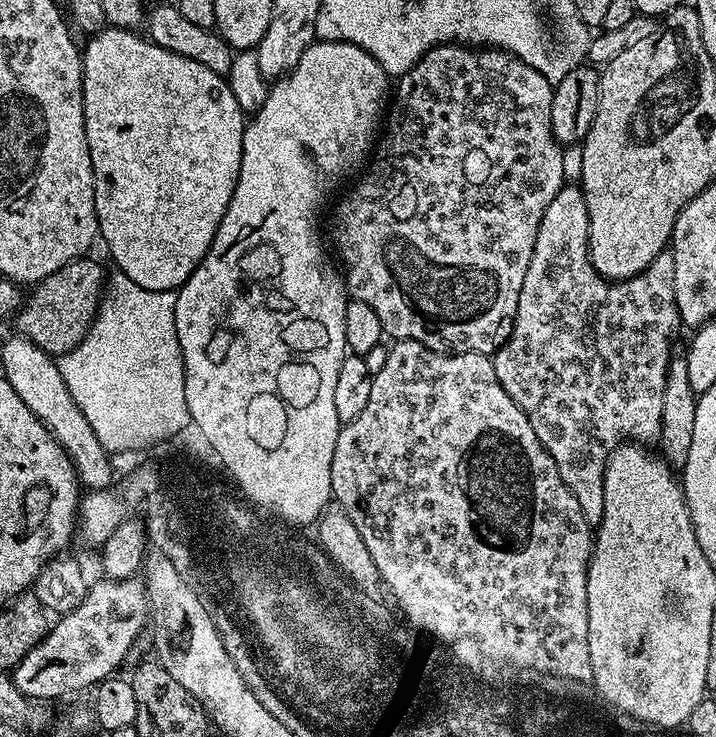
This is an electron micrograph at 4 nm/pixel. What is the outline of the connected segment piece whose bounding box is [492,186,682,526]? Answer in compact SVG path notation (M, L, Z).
M565 186L554 194L554 202L546 206L546 214L542 214L542 222L538 226L538 234L534 242L534 254L530 258L530 266L526 270L526 278L522 282L522 294L518 294L518 310L512 323L512 333L503 346L497 348L492 356L494 374L498 374L498 382L502 382L502 390L518 402L522 414L530 418L530 426L534 426L534 434L538 434L538 442L554 458L554 466L558 466L558 474L562 474L562 482L578 498L578 506L590 526L599 525L604 509L604 467L608 465L612 451L625 442L655 441L662 426L662 396L666 394L666 374L670 362L674 358L672 343L676 340L676 331L681 331L682 325L678 306L674 302L674 258L671 251L665 250L650 262L646 270L629 280L606 280L598 275L592 265L588 253L588 211L584 201L584 193L576 186Z

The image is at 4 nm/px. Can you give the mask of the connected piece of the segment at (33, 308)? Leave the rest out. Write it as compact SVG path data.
M81 258L54 270L27 293L19 312L14 317L15 331L26 337L43 352L59 358L74 350L90 330L92 319L100 308L100 298L106 287L106 271L96 260Z

